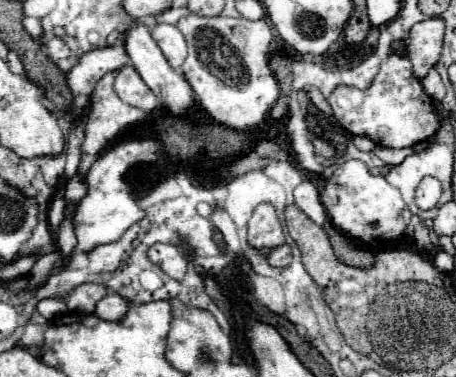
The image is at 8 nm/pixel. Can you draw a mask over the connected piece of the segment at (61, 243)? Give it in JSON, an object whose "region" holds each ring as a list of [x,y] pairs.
{"region":[[[66,209],[66,219],[60,225],[60,233],[56,239],[56,245],[62,249],[64,259],[70,257],[74,245],[76,245],[76,235],[74,235],[74,227],[72,227],[72,217],[74,217],[74,209]]]}

